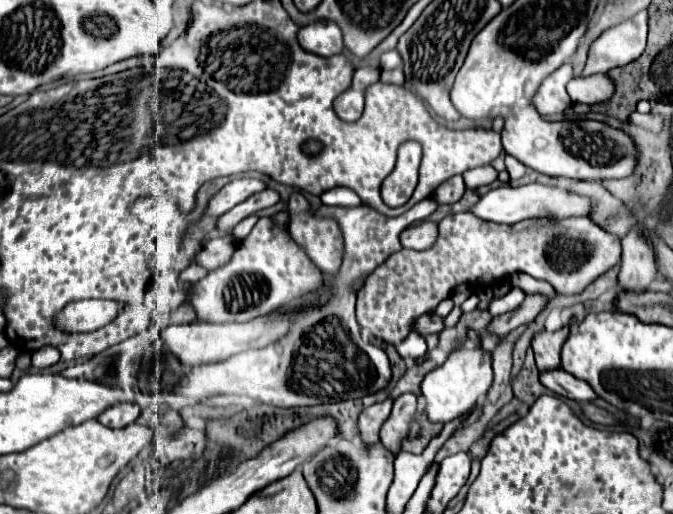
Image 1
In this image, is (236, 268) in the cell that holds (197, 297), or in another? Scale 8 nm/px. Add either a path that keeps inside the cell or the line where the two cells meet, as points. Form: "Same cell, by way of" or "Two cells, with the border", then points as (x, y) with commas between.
Same cell, by way of (198, 299)

